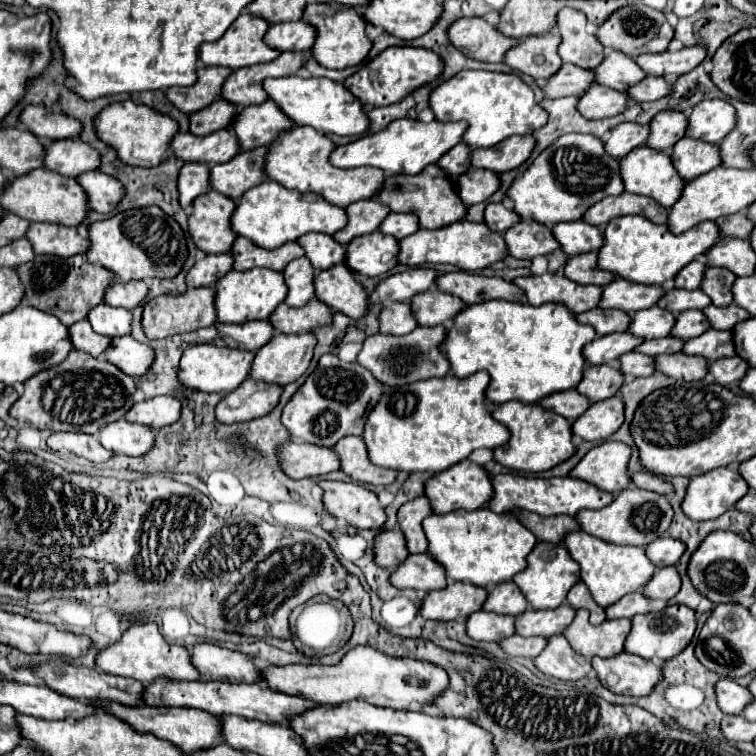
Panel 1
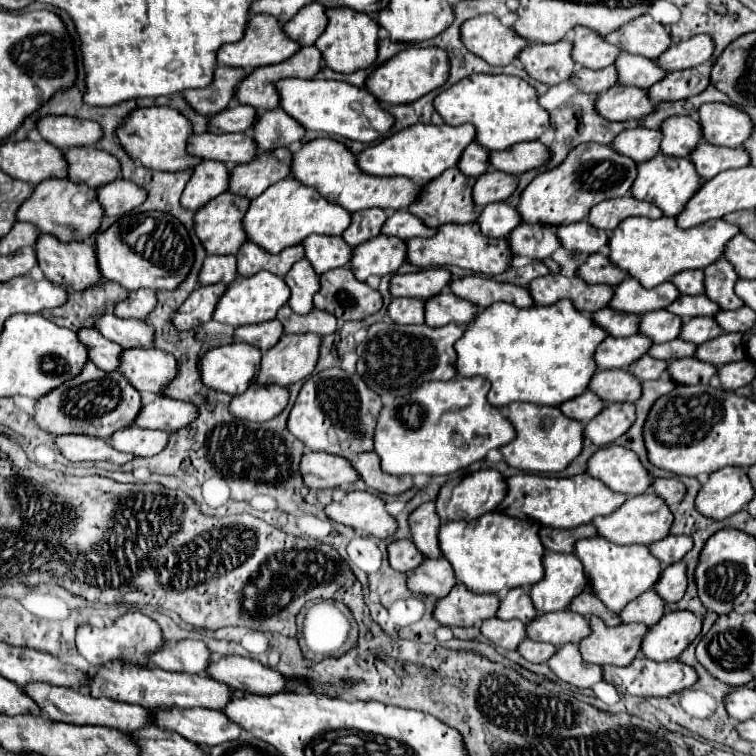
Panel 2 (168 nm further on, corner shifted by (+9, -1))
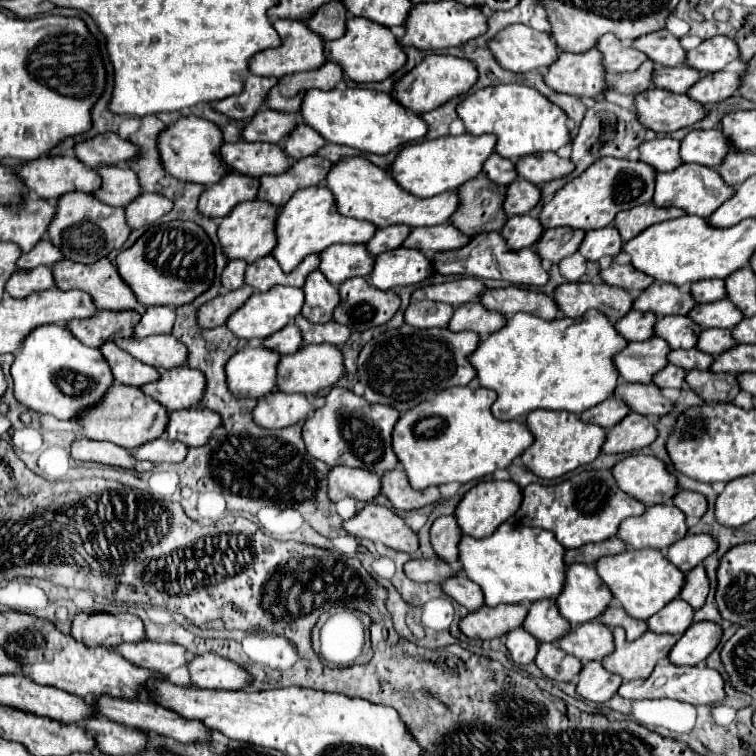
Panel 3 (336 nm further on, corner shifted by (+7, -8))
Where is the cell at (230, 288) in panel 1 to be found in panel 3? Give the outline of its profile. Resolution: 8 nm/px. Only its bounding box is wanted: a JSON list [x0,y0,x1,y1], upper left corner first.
[225,286,305,340]

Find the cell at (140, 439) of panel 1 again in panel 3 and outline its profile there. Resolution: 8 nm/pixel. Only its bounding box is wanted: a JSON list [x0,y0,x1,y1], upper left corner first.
[133,438,187,462]

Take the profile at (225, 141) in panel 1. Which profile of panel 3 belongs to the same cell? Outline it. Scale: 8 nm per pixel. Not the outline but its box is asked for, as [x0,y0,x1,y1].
[221,142,289,178]

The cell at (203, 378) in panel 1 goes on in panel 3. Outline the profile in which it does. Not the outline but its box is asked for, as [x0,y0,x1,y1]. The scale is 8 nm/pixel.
[225,348,279,398]

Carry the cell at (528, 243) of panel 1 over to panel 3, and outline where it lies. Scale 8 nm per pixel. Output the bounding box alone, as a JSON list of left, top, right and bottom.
[533,228,585,264]

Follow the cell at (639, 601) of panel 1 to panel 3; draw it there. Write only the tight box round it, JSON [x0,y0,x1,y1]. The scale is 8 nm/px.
[647,600,693,636]

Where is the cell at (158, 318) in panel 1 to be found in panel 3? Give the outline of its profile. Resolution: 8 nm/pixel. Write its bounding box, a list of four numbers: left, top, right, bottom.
[197,286,253,328]

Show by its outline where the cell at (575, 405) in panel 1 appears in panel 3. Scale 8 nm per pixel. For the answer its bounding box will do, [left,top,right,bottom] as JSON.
[581,396,629,428]

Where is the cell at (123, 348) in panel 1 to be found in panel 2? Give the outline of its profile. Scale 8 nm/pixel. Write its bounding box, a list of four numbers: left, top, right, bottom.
[121,349,177,395]

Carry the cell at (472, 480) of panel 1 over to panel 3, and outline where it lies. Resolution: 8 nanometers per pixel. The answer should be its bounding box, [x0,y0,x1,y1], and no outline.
[455,480,521,538]

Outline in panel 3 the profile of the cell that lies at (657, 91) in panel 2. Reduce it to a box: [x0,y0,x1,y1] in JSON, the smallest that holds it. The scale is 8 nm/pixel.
[687,72,739,106]

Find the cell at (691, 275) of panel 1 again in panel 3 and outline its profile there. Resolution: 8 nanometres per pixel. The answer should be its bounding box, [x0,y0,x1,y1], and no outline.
[691,280,725,304]

